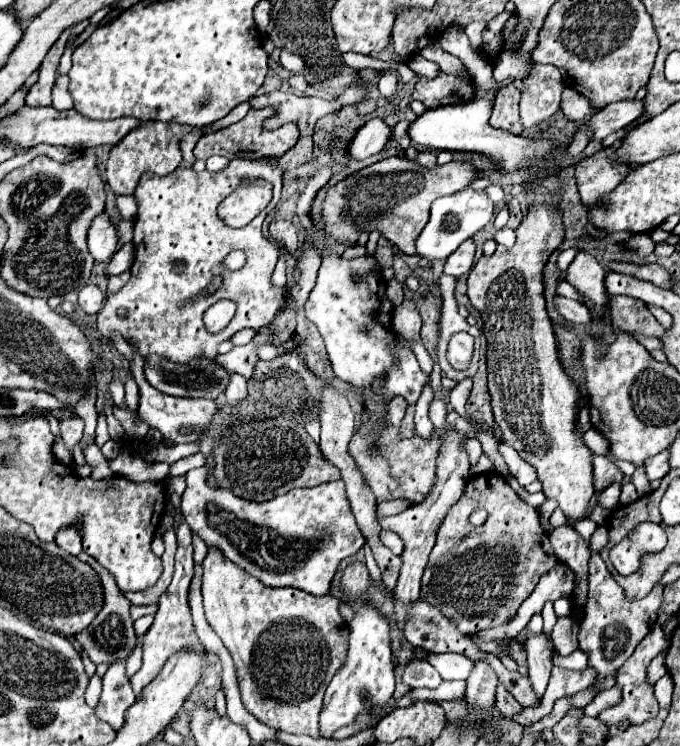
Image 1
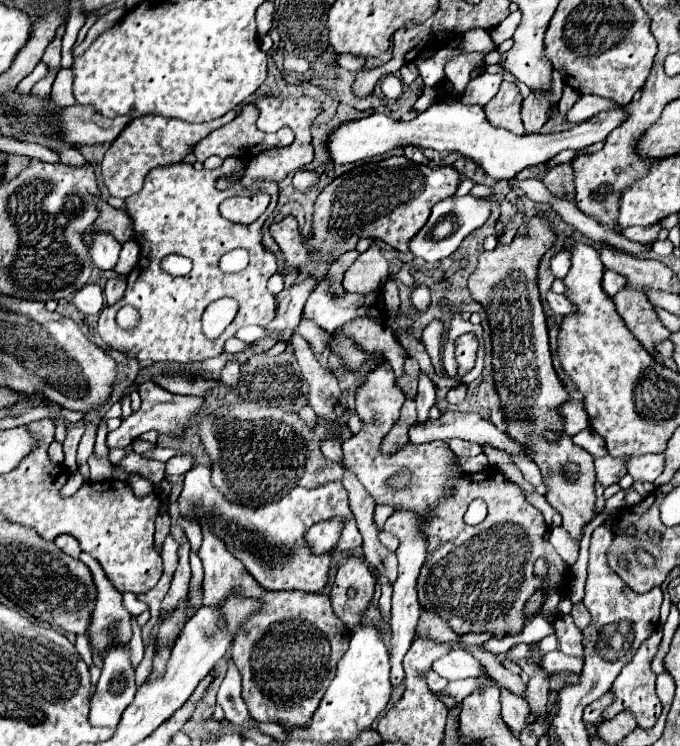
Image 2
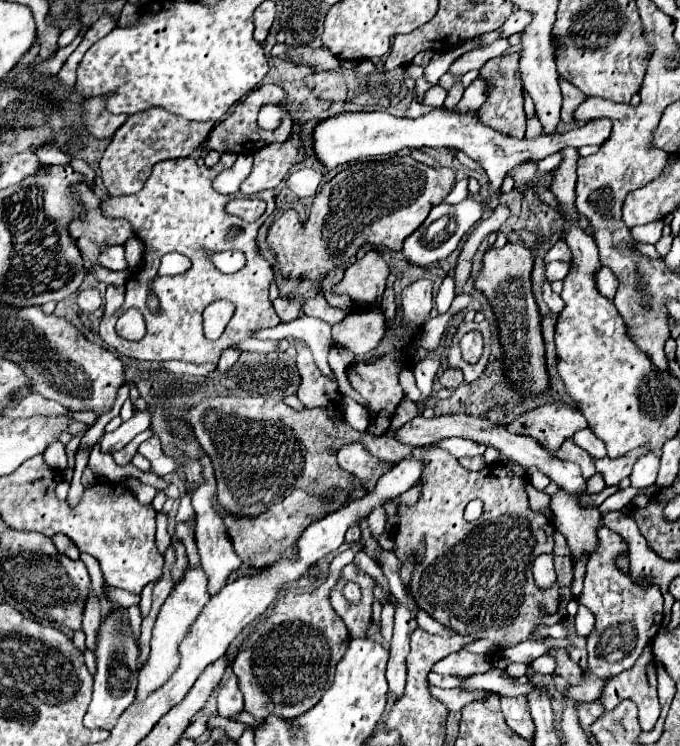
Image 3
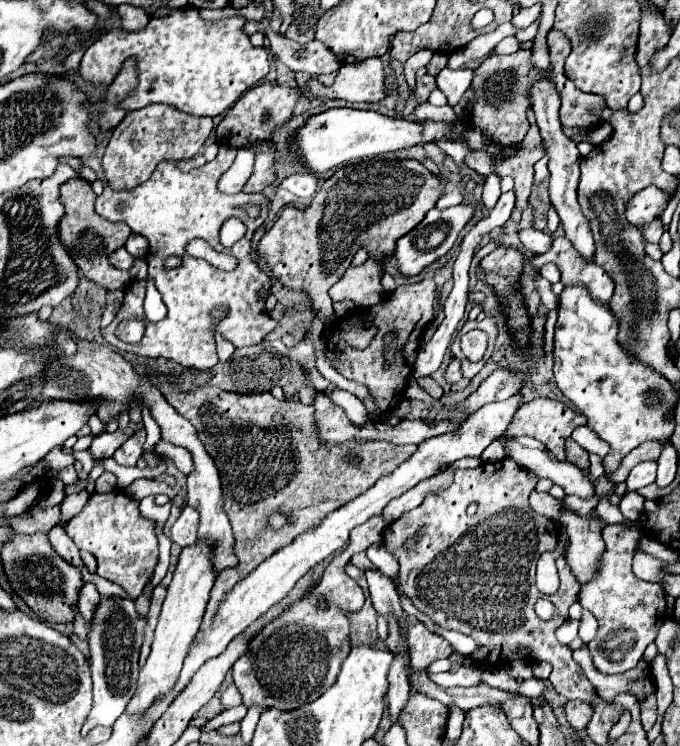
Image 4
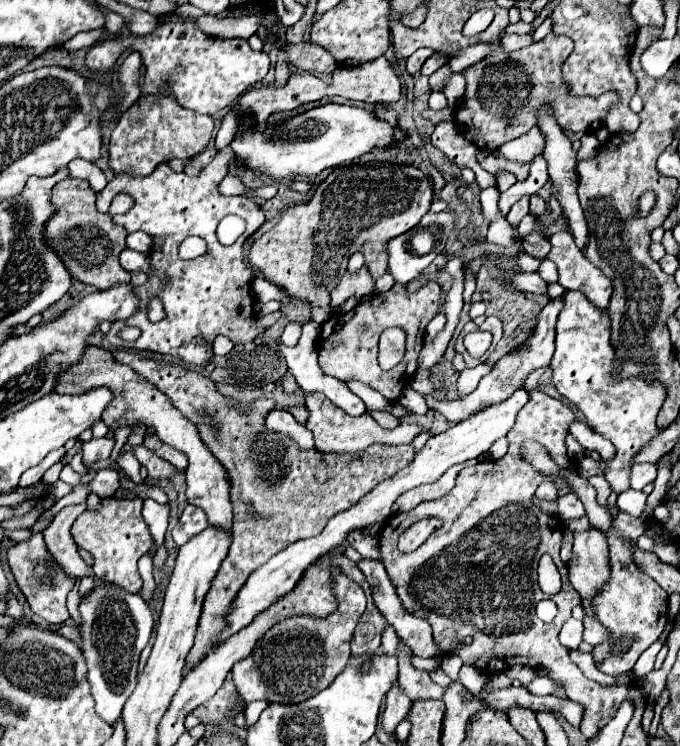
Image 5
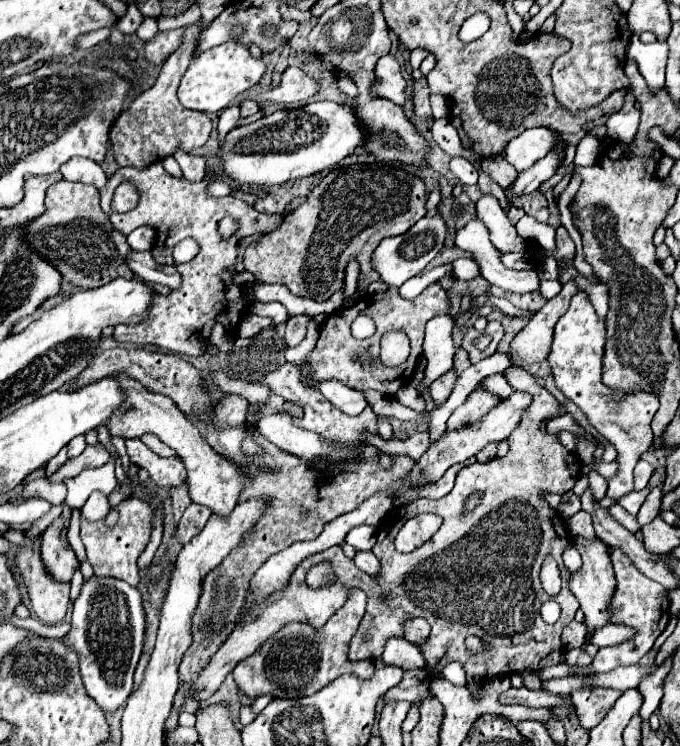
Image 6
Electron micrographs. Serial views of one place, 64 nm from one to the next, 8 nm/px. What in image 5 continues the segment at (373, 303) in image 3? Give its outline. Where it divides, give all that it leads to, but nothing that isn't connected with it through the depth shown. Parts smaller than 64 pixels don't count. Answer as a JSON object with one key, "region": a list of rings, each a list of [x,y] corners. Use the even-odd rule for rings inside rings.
{"region":[[[360,268],[358,274],[348,274],[340,280],[340,284],[331,292],[331,306],[335,311],[341,304],[344,304],[350,296],[356,296],[358,302],[364,302],[368,298],[372,298],[372,288],[374,288],[374,280],[368,274],[368,268]]]}

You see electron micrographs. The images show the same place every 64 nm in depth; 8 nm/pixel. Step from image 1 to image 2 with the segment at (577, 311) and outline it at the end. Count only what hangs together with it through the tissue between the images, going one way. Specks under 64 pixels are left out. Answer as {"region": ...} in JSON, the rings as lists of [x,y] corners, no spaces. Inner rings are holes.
{"region":[[[552,290],[546,294],[546,300],[548,300],[548,306],[552,308],[552,312],[558,314],[558,316],[566,316],[566,314],[570,314],[574,310],[574,306],[570,304],[570,300],[566,296],[554,294]]]}

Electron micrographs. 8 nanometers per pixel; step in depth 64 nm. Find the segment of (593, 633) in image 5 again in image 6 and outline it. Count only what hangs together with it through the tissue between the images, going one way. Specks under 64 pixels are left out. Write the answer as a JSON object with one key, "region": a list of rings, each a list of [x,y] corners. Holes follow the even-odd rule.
{"region":[[[606,624],[604,628],[600,628],[600,632],[592,634],[592,644],[596,646],[618,646],[624,642],[634,640],[636,630],[624,624]]]}

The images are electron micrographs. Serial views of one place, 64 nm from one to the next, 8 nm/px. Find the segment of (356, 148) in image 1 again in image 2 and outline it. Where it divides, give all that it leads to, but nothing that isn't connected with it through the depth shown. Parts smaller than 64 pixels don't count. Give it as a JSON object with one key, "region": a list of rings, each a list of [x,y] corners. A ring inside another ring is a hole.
{"region":[[[434,104],[426,112],[418,114],[414,120],[394,120],[386,114],[370,114],[366,118],[342,122],[328,134],[326,150],[336,166],[348,164],[348,162],[360,162],[372,156],[388,154],[402,146],[418,146],[418,148],[432,148],[438,152],[460,152],[466,158],[474,160],[490,178],[494,180],[508,180],[514,178],[520,170],[544,164],[548,158],[556,156],[562,150],[584,150],[590,144],[604,142],[606,136],[624,120],[624,112],[612,110],[612,112],[600,112],[592,120],[586,120],[572,130],[564,130],[558,134],[524,134],[516,136],[504,128],[494,128],[488,124],[482,106],[468,106],[468,104]]]}

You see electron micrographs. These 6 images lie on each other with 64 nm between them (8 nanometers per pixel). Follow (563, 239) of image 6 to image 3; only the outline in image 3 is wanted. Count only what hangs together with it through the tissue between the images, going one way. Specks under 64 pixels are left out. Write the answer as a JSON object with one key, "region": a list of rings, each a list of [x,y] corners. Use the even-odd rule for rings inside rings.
{"region":[[[560,238],[560,240],[546,252],[546,256],[544,256],[544,262],[554,262],[554,260],[558,260],[558,262],[566,262],[570,268],[574,268],[572,252],[570,252],[568,244],[566,244],[562,238]],[[602,266],[602,268],[594,274],[594,280],[596,280],[598,292],[600,292],[604,298],[612,300],[614,294],[616,294],[616,288],[618,288],[618,280],[614,278],[614,274],[612,274],[608,268]]]}

